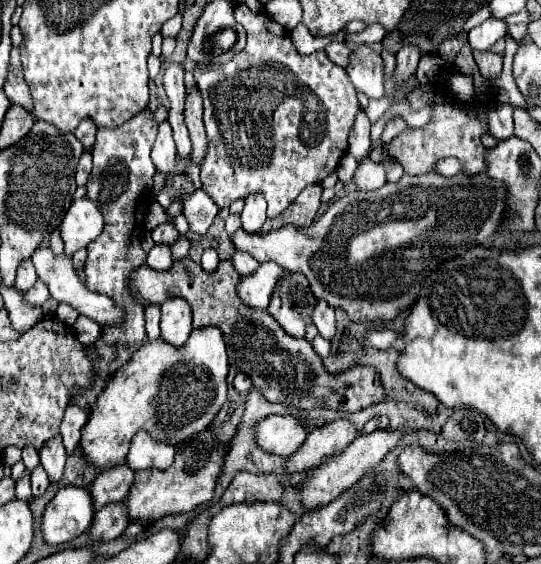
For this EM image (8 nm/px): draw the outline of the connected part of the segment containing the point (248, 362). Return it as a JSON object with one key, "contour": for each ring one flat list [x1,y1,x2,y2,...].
{"contour":[[182,258,164,272,156,272,150,266,136,270,132,274,132,292,150,304,160,304,172,296,184,298,192,306,194,328,220,328,226,340,230,364,248,374,252,384,268,402,298,410,330,408,342,412,358,412,376,402,384,402,386,390,372,366,354,366,340,374,328,374,322,358,314,352,306,338,288,336,266,310,252,310,240,302,234,292,238,278,240,274,236,274,236,270,232,274,230,260,222,260,218,268,208,274,192,258]]}

